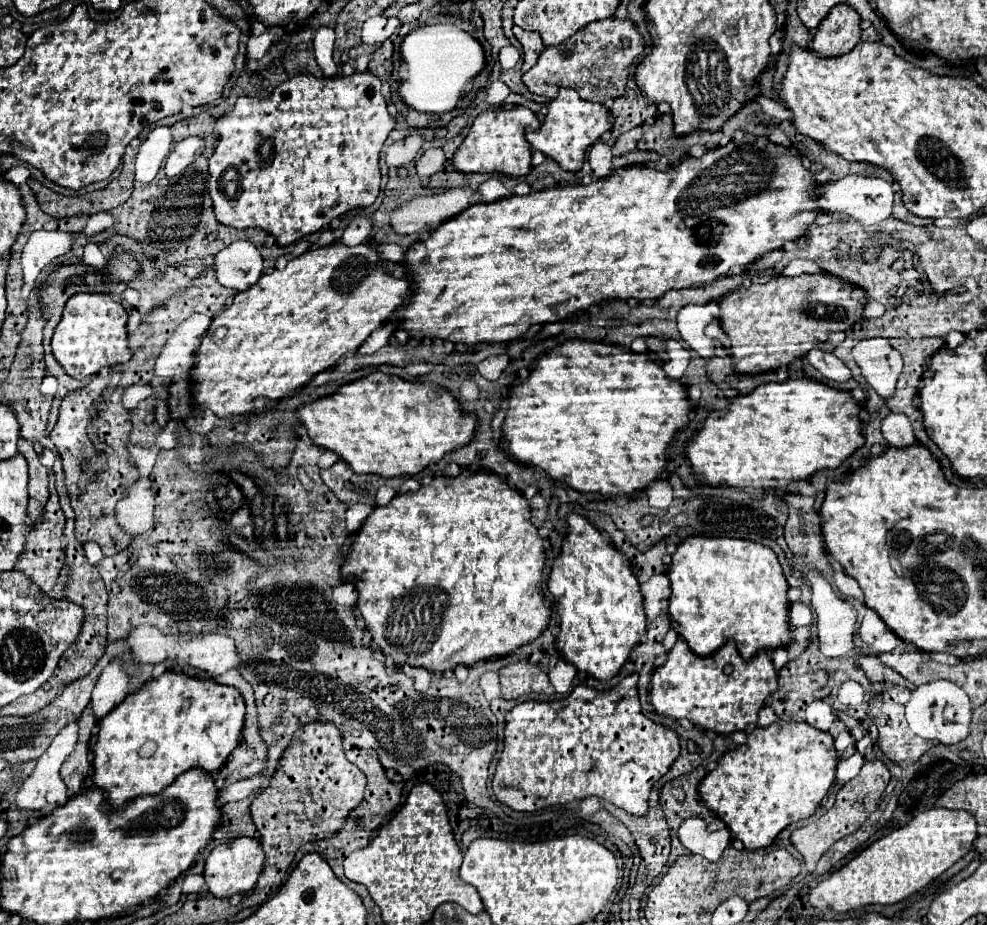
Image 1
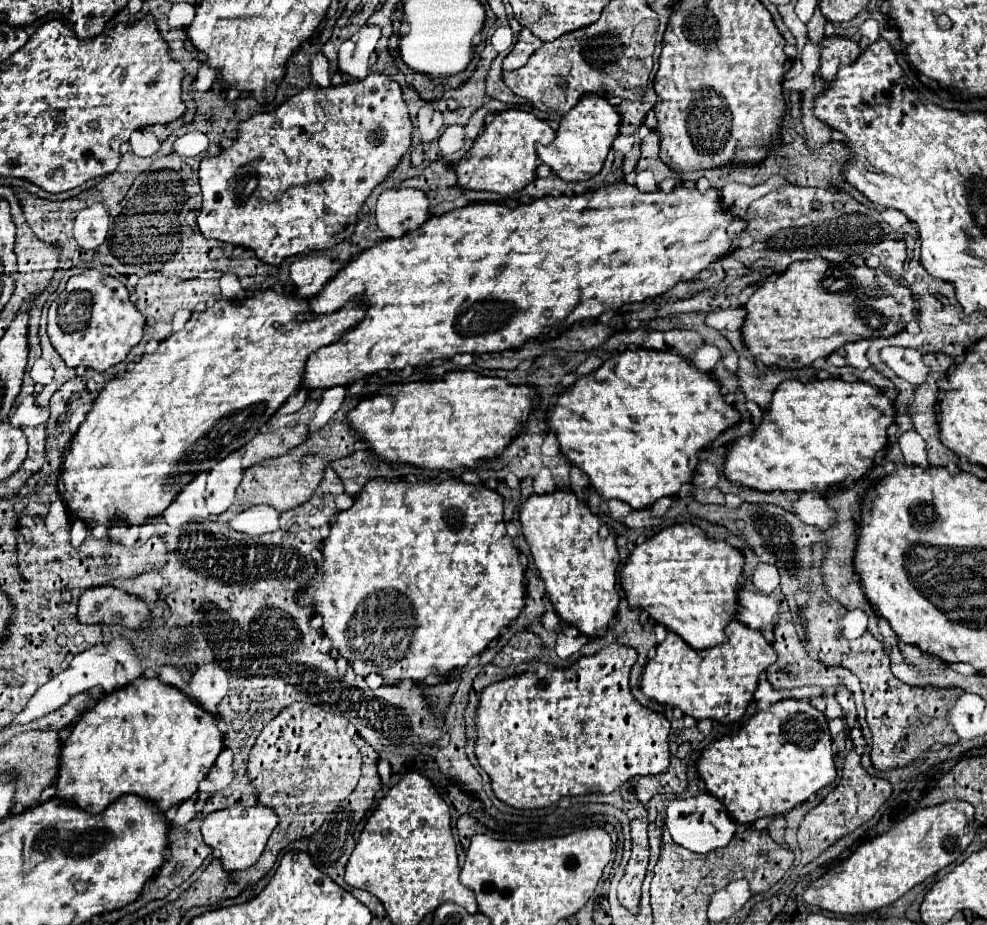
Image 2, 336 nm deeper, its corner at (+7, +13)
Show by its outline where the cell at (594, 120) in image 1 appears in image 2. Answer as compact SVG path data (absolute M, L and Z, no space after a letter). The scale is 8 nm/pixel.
M584 95L562 119L556 131L556 139L550 145L538 145L536 153L542 163L546 163L564 181L590 179L602 169L602 163L618 135L620 115L616 109L598 95Z

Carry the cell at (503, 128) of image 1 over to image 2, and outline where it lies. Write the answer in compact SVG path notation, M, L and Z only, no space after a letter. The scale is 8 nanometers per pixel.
M508 109L496 115L496 119L488 125L484 125L482 133L472 143L470 151L460 159L456 167L458 185L462 189L476 189L476 191L494 191L500 195L510 195L514 191L524 189L534 177L536 167L540 165L536 155L536 143L552 143L554 141L554 129L538 119L530 111L522 109Z

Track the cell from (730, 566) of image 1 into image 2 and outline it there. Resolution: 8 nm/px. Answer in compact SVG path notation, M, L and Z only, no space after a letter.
M682 523L662 529L658 535L636 545L622 569L622 587L630 601L630 607L642 607L656 623L678 633L690 647L708 649L724 643L724 627L736 621L740 577L744 571L744 553L722 539L710 539L698 525Z

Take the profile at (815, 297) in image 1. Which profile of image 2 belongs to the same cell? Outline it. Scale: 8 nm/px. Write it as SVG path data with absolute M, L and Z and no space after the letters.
M810 259L810 261L794 261L784 273L780 273L774 281L762 283L754 295L744 305L746 317L742 325L742 337L746 343L744 355L762 365L776 363L778 367L808 367L820 357L828 357L850 341L866 339L866 337L890 337L906 327L908 321L914 319L914 299L908 287L898 285L892 277L888 277L882 269L872 271L862 265L856 267L848 261L830 263L826 259Z

